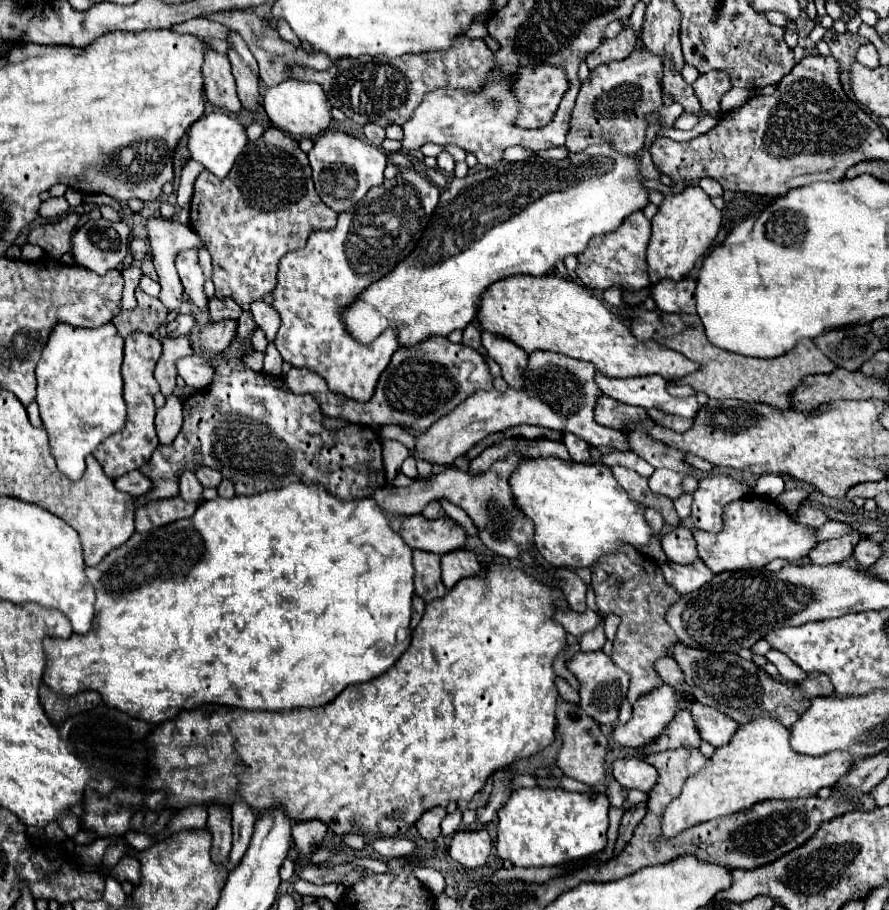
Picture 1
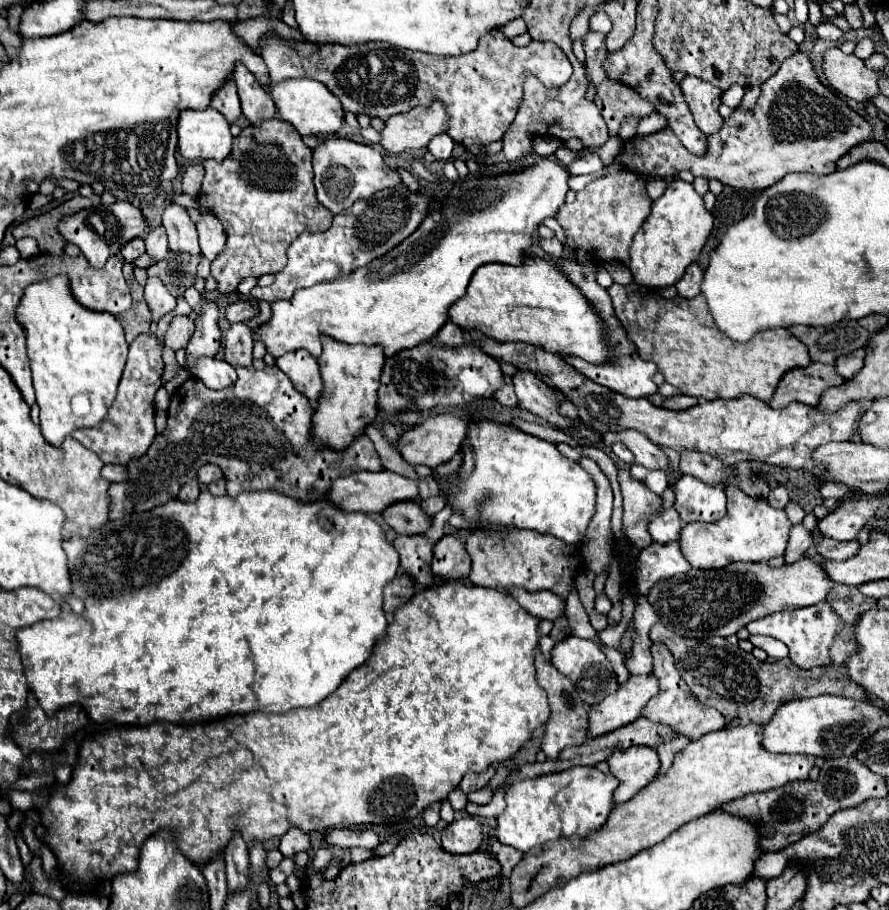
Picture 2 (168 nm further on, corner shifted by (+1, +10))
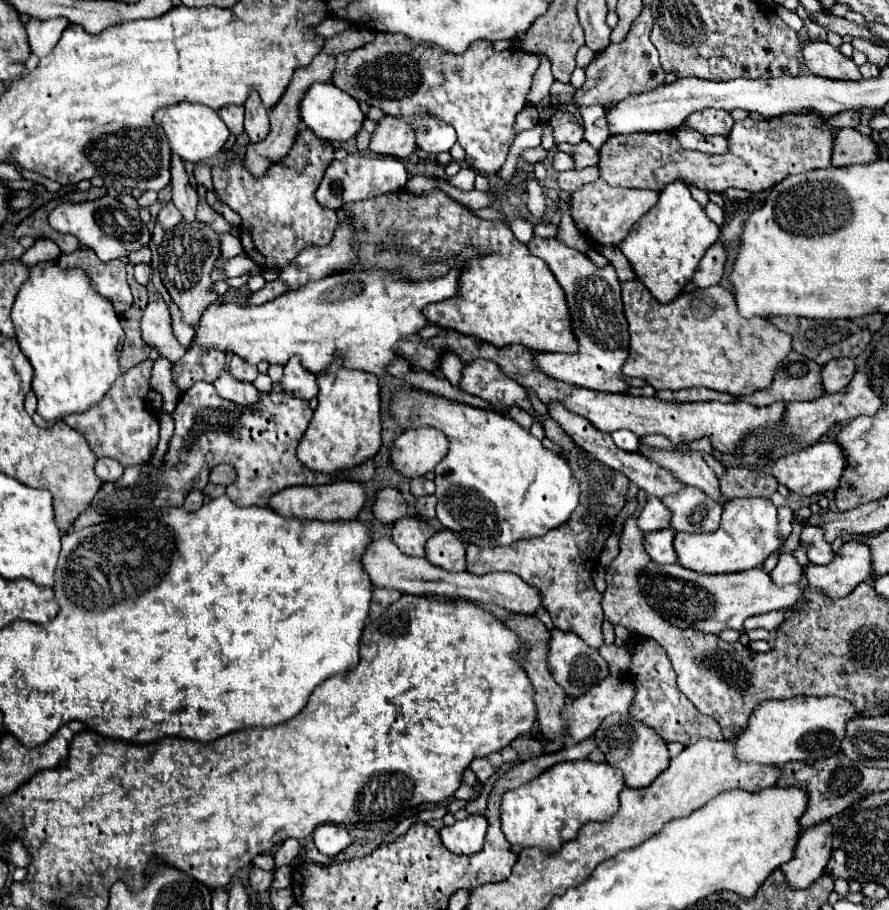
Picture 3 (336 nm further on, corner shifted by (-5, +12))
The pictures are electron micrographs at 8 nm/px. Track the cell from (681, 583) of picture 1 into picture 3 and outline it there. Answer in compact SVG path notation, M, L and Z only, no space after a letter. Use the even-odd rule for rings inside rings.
M664 528L658 532L648 532L644 534L644 548L648 552L648 556L656 562L656 564L678 564L674 546L674 530L672 528Z

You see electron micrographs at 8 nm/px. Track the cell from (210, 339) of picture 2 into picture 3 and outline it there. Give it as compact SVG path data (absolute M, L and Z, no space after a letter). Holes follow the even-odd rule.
M192 346L182 356L182 360L174 362L174 366L172 366L174 384L180 388L180 392L186 392L194 382L210 382L212 384L222 374L224 360L226 360L224 352Z

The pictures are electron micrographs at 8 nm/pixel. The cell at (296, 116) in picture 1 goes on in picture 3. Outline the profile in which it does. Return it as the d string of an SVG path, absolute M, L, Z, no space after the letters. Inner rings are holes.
M312 84L310 90L304 94L302 104L300 104L300 114L304 124L322 140L328 142L346 142L352 136L358 134L358 130L362 128L364 122L364 112L360 110L358 102L352 96L346 96L346 92L342 92L340 88L334 88L334 84Z

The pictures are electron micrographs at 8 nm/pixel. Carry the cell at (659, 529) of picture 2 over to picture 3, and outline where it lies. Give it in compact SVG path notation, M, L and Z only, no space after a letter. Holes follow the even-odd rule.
M650 496L638 516L638 528L642 528L642 532L670 528L670 510L658 498Z

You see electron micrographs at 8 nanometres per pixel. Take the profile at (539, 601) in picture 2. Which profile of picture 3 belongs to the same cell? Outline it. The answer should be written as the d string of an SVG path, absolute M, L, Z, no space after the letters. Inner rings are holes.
M390 538L372 540L362 556L362 566L366 574L370 576L372 586L378 586L378 588L392 588L404 594L462 596L462 598L484 602L484 604L496 604L512 612L524 612L524 614L534 614L540 608L540 594L516 574L484 574L484 576L476 576L470 572L452 574L428 564L426 558L410 558L402 554Z

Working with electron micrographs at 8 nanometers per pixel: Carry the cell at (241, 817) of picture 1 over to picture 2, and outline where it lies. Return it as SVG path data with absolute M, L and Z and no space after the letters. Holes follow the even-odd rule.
M234 832L232 840L224 848L226 860L226 878L228 878L228 892L242 890L248 882L248 846L240 832Z

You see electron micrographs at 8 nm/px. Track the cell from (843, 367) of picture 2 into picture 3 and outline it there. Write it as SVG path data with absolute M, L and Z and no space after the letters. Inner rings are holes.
M838 358L838 360L830 360L830 364L826 364L822 368L822 386L824 386L824 394L836 394L842 392L848 382L852 380L856 372L856 366L852 362L852 358Z

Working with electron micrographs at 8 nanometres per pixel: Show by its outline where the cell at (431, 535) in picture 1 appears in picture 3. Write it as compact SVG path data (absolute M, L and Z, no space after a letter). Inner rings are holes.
M380 488L376 492L372 512L380 522L392 524L392 522L408 516L406 510L408 510L408 506L396 488Z

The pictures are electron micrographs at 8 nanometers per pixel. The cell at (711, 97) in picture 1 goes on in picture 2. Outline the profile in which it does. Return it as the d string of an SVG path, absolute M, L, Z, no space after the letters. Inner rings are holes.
M684 76L680 86L682 86L686 102L694 114L696 126L706 136L720 130L722 128L722 116L718 114L718 106L722 104L720 102L722 90L712 86L710 82L700 82L700 78L692 78L692 76Z

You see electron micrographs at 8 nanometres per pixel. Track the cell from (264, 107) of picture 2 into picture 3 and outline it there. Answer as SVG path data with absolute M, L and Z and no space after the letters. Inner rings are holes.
M252 92L244 104L246 116L244 116L244 128L250 138L250 142L260 142L262 138L268 136L270 124L268 124L268 112L260 102L260 96Z

